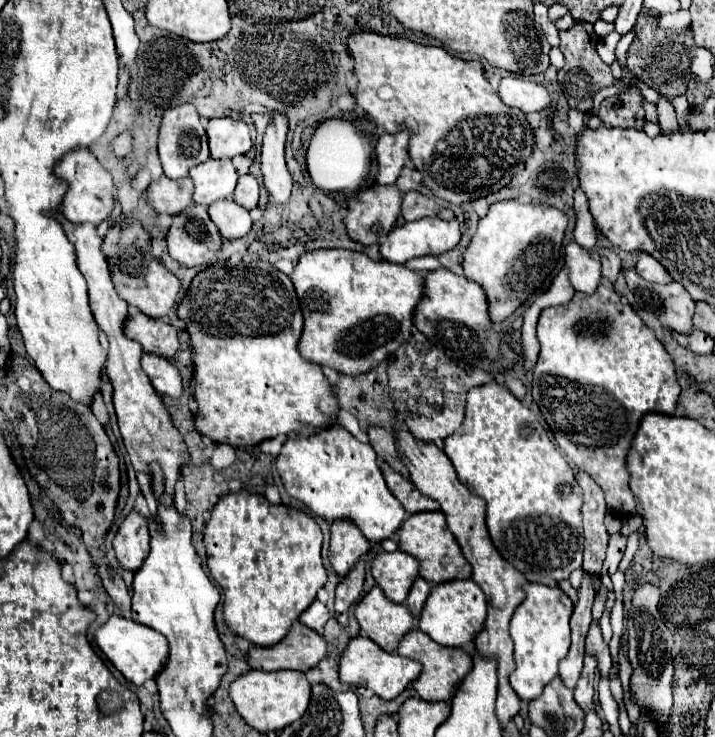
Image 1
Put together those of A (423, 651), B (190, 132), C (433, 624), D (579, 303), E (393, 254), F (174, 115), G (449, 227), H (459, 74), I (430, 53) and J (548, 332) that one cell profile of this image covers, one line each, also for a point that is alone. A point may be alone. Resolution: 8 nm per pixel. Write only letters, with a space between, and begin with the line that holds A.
A
B F
C
D J
E G
H I

